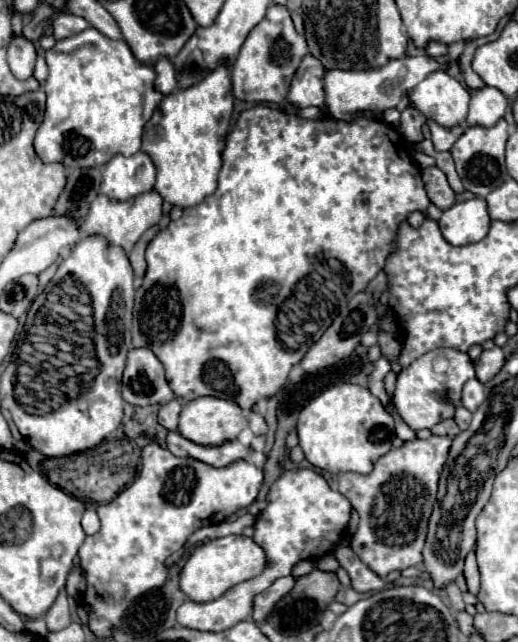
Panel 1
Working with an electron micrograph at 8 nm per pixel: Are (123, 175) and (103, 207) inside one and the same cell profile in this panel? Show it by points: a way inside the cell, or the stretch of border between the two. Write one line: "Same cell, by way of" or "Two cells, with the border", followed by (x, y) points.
Two cells, with the border (100, 193), (111, 197), (113, 200), (123, 201), (154, 189)

